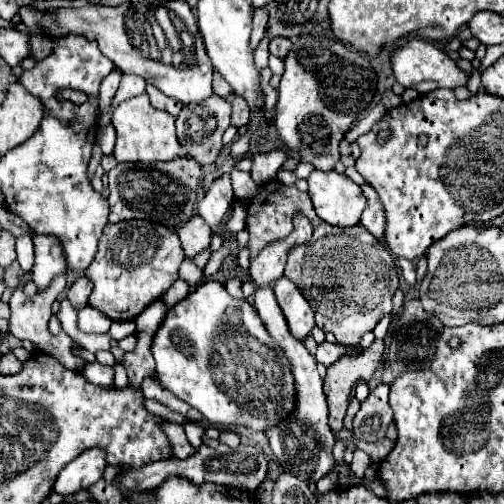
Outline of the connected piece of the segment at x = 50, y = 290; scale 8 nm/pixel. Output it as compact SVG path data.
M62 275L62 277L56 277L46 289L42 289L42 293L34 293L34 295L26 295L24 291L20 291L20 287L12 293L12 297L10 297L10 311L12 311L12 315L10 315L10 333L16 337L16 339L20 339L20 341L30 341L30 343L34 343L40 351L43 353L48 353L48 355L52 355L54 359L58 359L58 361L62 361L62 365L66 365L66 369L70 369L70 371L78 371L78 373L82 373L82 367L86 365L86 361L84 359L80 359L80 357L74 357L72 353L70 353L70 345L72 345L72 341L70 341L70 337L63 332L61 336L50 335L50 331L48 331L48 319L50 319L50 307L52 307L52 303L56 301L56 297L64 291L64 287L66 287L66 275Z

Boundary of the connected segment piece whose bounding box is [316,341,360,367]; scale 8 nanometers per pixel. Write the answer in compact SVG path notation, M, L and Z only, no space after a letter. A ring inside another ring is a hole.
M324 341L316 349L316 361L328 367L328 365L332 365L334 361L338 361L342 357L356 357L360 353L360 347L352 347L350 351L348 349L350 347L342 345L342 343L328 343L328 341Z

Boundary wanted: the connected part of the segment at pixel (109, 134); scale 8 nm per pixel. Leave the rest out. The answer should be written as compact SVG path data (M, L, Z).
M108 125L104 129L98 129L98 135L96 135L96 141L102 149L104 155L112 155L112 149L114 149L114 141L116 141L116 133L114 133L114 127Z

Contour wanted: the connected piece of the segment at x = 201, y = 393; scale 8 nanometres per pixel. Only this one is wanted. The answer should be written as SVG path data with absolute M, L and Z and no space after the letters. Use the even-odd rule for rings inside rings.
M204 281L166 311L152 347L156 379L198 409L212 425L250 425L264 431L294 409L290 363L248 301L234 299L220 281Z

